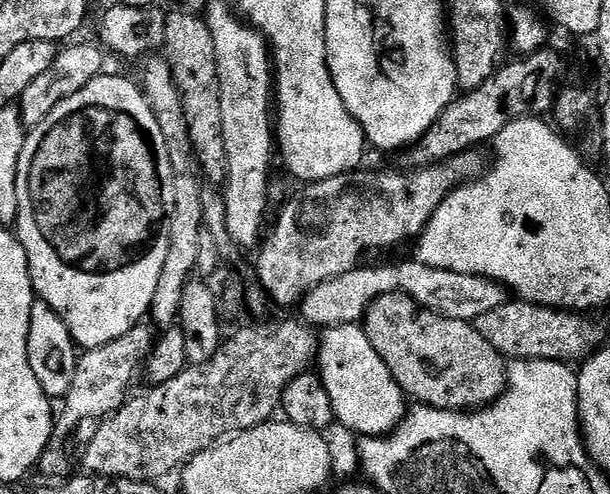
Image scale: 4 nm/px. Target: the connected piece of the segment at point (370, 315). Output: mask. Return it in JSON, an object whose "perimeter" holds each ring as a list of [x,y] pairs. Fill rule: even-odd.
{"perimeter":[[[386,294],[385,296],[381,296],[367,310],[367,317],[363,319],[361,325],[363,329],[367,331],[369,344],[373,344],[373,348],[377,348],[377,356],[381,356],[381,360],[385,360],[385,368],[389,368],[393,380],[397,380],[397,384],[403,390],[404,395],[406,395],[412,403],[420,406],[432,406],[438,410],[461,410],[470,412],[491,405],[492,402],[496,402],[507,390],[508,359],[499,354],[497,348],[493,348],[493,344],[489,344],[489,340],[485,340],[481,336],[481,332],[475,330],[472,323],[453,320],[440,314],[434,314],[432,310],[425,310],[423,307],[417,305],[408,294]]]}

